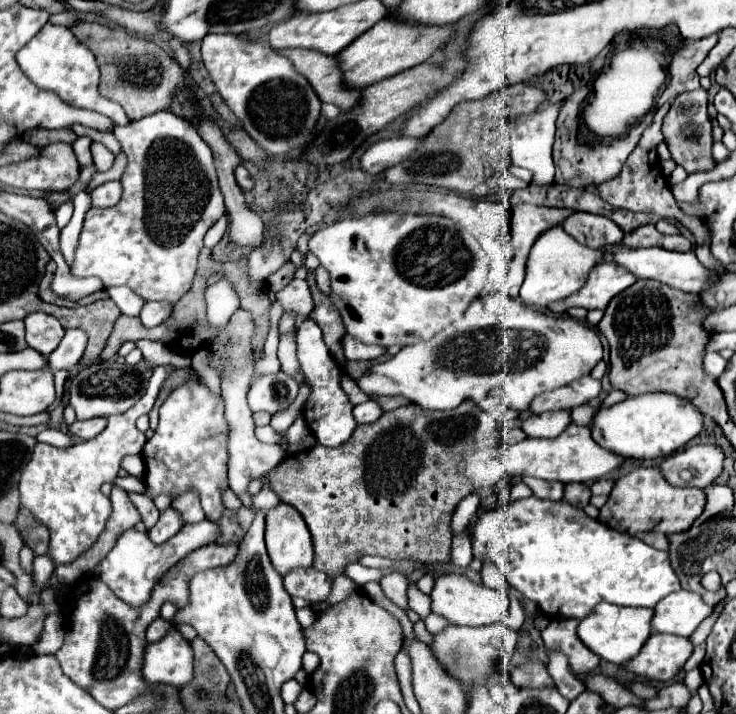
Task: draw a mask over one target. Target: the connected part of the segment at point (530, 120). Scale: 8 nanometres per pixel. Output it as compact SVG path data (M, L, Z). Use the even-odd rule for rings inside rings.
M562 102L557 105L551 105L544 110L538 110L534 114L524 114L520 118L516 118L516 140L514 140L514 122L512 122L512 132L510 132L510 140L512 140L512 162L516 166L528 168L532 170L532 182L536 186L548 186L550 182L554 182L554 162L552 162L552 144L554 144L554 134L556 134L556 122Z

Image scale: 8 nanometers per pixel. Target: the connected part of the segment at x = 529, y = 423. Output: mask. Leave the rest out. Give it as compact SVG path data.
M556 410L546 414L528 414L522 420L522 430L532 438L556 438L570 424L570 410Z

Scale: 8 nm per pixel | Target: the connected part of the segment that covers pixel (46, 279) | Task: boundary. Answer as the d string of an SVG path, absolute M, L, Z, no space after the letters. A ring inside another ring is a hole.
M50 261L46 266L46 271L38 284L38 296L44 300L44 302L50 302L50 304L58 304L58 306L68 306L68 300L56 296L52 290L50 290L50 285L53 276L56 272L56 264L54 261Z

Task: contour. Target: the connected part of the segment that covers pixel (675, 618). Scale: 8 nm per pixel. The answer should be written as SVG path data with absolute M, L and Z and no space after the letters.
M680 590L658 602L654 608L652 630L690 638L700 622L706 620L712 612L714 608L706 606L698 594Z

